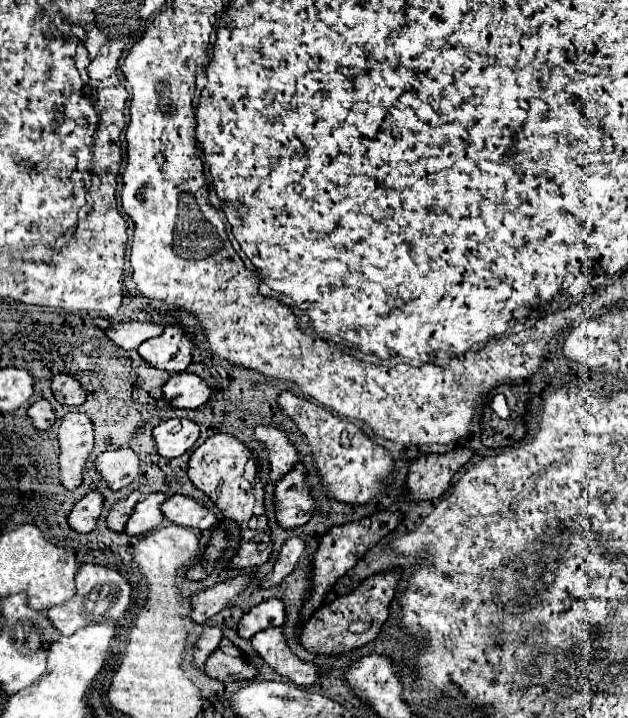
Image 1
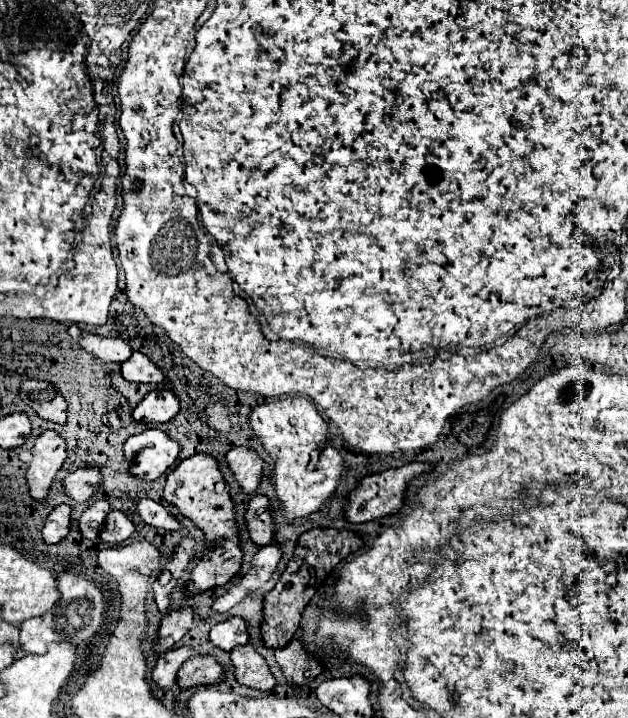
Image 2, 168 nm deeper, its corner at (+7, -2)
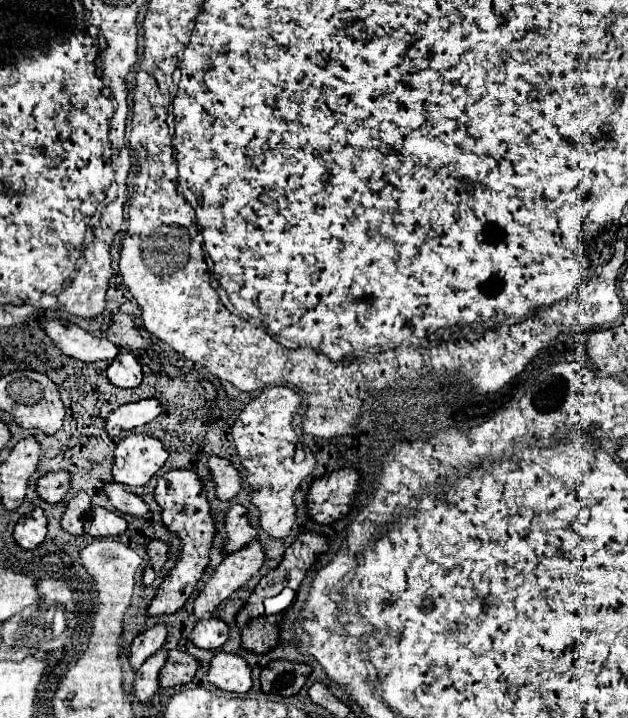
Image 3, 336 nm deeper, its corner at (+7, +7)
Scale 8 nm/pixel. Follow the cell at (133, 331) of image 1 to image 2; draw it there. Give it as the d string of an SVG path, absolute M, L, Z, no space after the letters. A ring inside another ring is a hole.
M83 333L79 347L103 363L123 363L133 353L129 341L121 337L99 337L93 333Z

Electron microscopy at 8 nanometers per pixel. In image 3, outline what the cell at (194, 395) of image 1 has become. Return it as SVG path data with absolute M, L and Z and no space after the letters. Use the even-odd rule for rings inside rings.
M143 398L139 402L129 402L113 410L107 418L107 432L111 438L121 436L127 430L143 426L161 414L163 406L157 398Z

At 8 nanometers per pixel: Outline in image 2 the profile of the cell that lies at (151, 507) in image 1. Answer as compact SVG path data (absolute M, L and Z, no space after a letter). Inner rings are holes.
M111 511L107 515L107 521L103 523L103 527L99 531L99 539L103 543L117 545L117 543L123 543L125 539L129 539L133 531L135 531L135 525L131 523L131 519L125 513Z

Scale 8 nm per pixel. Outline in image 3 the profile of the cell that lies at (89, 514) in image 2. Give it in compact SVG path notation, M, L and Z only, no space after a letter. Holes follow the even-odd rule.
M77 492L75 498L69 500L65 512L63 512L63 518L61 518L61 526L63 530L75 534L75 536L81 536L85 534L83 530L83 522L87 518L87 514L91 512L93 504L91 504L91 496L87 492Z

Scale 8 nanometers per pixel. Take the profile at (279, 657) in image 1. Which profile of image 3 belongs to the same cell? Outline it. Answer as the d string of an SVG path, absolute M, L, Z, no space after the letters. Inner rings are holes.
M219 652L211 660L207 678L217 688L237 692L237 694L245 694L253 686L251 666L239 654L233 654L233 652Z

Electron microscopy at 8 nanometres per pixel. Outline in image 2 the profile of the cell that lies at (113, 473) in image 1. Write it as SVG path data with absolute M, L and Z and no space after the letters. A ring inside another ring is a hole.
M95 467L77 469L63 479L63 493L67 493L77 503L89 501L95 489L101 485L101 471Z

